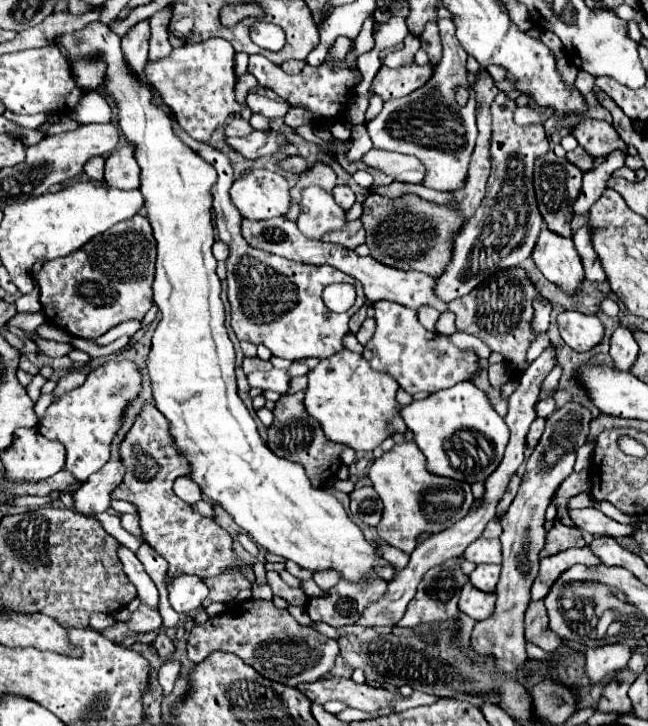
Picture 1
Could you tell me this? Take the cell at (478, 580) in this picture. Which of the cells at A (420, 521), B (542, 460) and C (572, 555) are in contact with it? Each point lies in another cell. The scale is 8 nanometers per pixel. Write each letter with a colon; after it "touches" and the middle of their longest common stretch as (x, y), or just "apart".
A: apart
B: touches (498, 577)
C: apart

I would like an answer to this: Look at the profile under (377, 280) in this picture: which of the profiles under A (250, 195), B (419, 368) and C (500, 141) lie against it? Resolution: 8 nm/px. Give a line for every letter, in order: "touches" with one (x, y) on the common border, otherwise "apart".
A: touches (263, 218)
B: touches (397, 303)
C: touches (436, 295)

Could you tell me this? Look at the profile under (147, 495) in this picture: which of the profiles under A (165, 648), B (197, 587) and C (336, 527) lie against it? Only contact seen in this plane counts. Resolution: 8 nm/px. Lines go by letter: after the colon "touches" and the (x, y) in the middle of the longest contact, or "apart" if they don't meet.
A: apart
B: touches (187, 574)
C: touches (172, 437)

